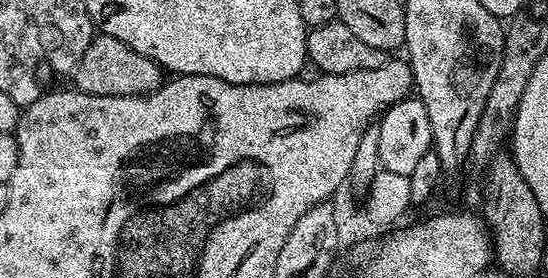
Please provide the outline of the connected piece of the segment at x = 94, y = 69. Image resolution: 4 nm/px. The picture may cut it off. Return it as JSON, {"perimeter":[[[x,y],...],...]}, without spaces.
{"perimeter":[[[99,33],[90,41],[84,56],[80,56],[80,60],[75,64],[72,77],[74,77],[73,89],[83,90],[85,94],[92,96],[108,96],[109,94],[112,96],[145,96],[154,93],[159,86],[163,85],[164,71],[148,56],[140,56],[140,52],[128,48],[128,44],[116,40],[116,36]]]}

